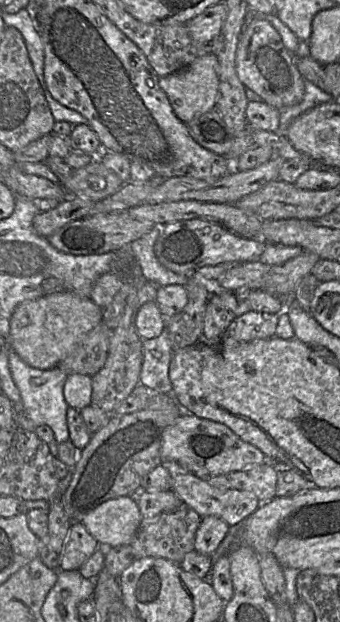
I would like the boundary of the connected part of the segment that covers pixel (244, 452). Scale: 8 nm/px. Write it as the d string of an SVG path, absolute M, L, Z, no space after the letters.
M185 411L163 430L160 455L164 465L177 465L201 478L241 471L268 460L259 448L243 441L226 425Z

